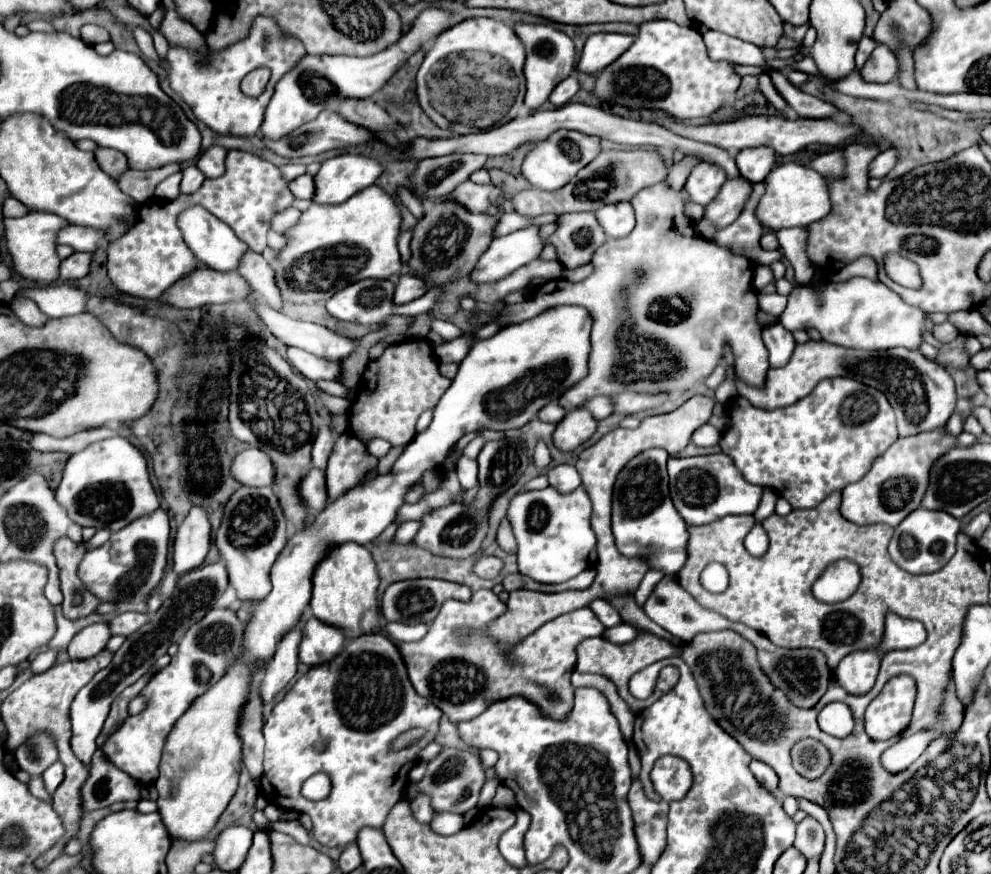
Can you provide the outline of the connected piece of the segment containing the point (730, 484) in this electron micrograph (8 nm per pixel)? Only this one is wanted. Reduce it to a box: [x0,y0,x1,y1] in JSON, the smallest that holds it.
[668,453,762,525]

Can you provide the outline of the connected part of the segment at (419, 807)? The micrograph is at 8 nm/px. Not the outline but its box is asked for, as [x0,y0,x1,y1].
[410,795,434,823]

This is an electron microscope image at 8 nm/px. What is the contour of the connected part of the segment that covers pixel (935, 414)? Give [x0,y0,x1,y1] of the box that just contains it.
[736,341,956,437]

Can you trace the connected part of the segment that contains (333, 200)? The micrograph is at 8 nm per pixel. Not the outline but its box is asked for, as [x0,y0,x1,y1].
[312,155,382,205]

